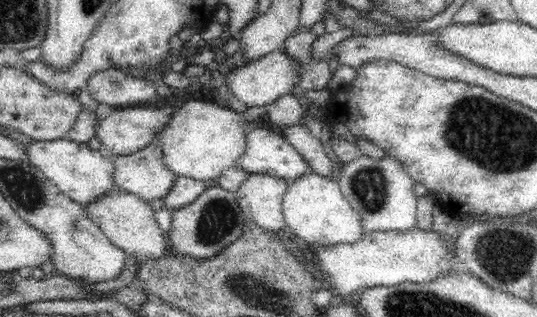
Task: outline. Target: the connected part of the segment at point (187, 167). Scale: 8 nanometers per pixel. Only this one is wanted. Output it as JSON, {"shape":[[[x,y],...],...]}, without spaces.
{"shape":[[[187,101],[180,109],[175,111],[171,122],[158,135],[156,144],[163,149],[165,164],[175,173],[176,176],[189,177],[196,181],[203,181],[207,184],[215,183],[224,171],[236,166],[239,157],[244,153],[246,135],[248,130],[245,125],[252,125],[267,113],[265,107],[247,107],[246,111],[238,114],[234,110],[226,109],[214,103],[204,101]]]}

